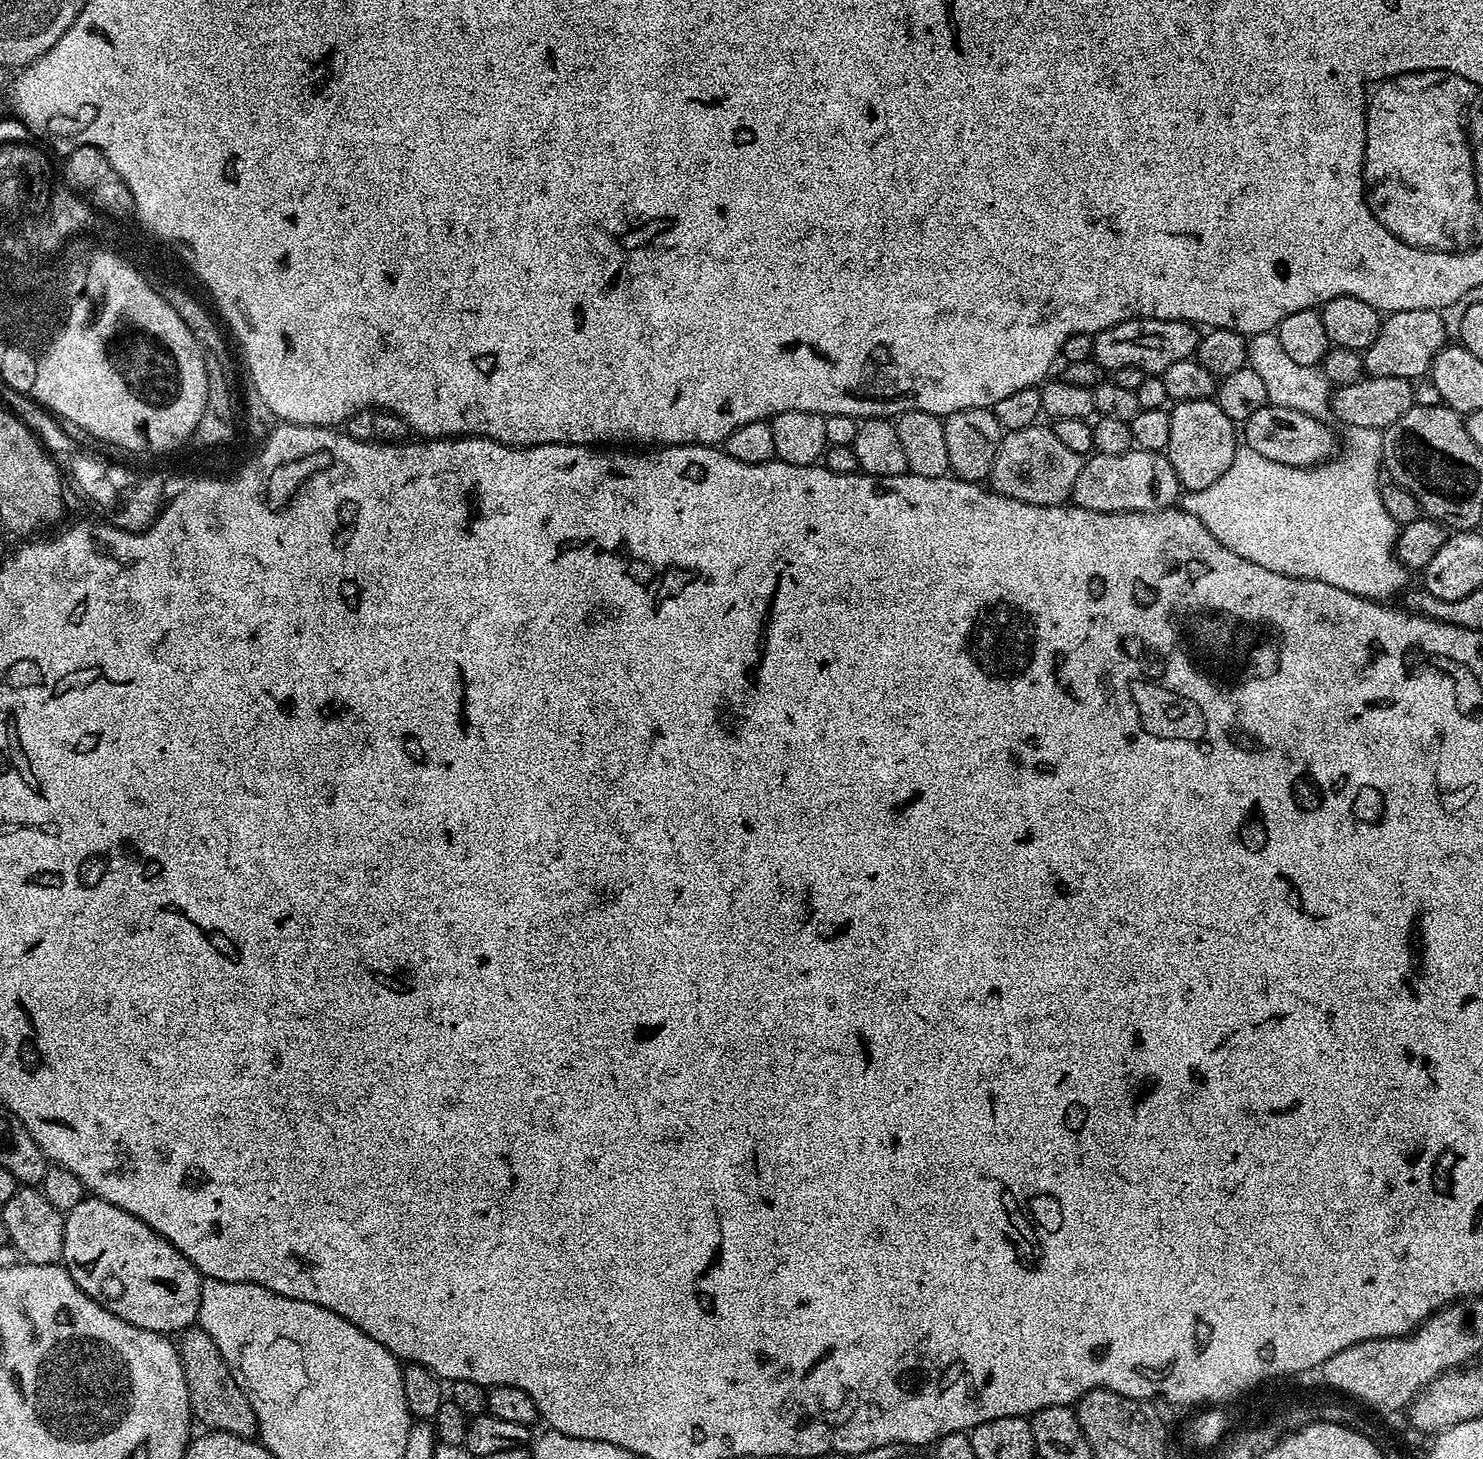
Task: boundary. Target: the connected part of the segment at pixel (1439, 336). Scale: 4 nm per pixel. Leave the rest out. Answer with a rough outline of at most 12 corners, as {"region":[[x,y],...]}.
{"region":[[1435,308],[1387,313],[1364,370],[1429,375],[1448,332]]}

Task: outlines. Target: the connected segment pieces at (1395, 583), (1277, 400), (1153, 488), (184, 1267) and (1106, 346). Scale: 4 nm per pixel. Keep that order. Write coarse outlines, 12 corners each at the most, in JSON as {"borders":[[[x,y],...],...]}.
{"borders":[[[1382,436],[1295,468],[1237,447],[1185,491],[1238,558],[1387,601],[1410,572]],[[1275,331],[1248,340],[1247,367],[1269,401],[1324,418],[1330,385],[1298,366]],[[1164,452],[1092,454],[1071,503],[1160,512],[1182,489]],[[110,1202],[67,1212],[62,1263],[130,1326],[197,1323],[200,1272]],[[1127,320],[1095,333],[1105,370],[1159,374],[1193,359],[1187,320]]]}

